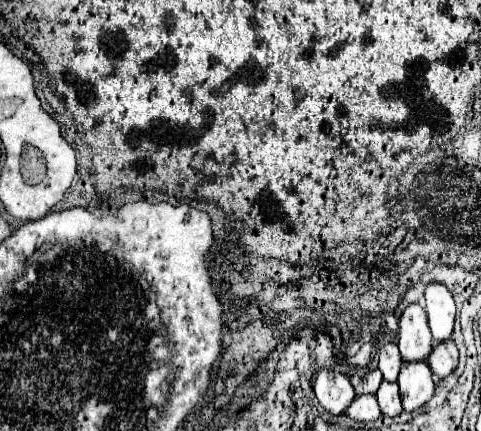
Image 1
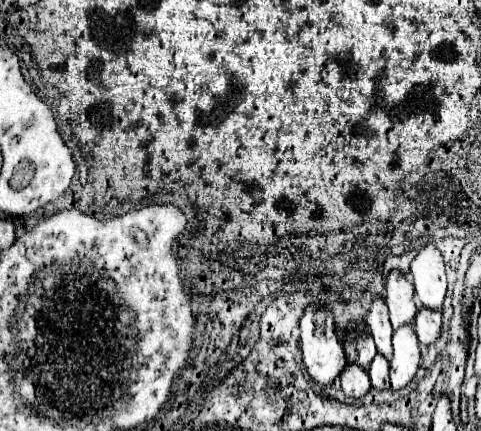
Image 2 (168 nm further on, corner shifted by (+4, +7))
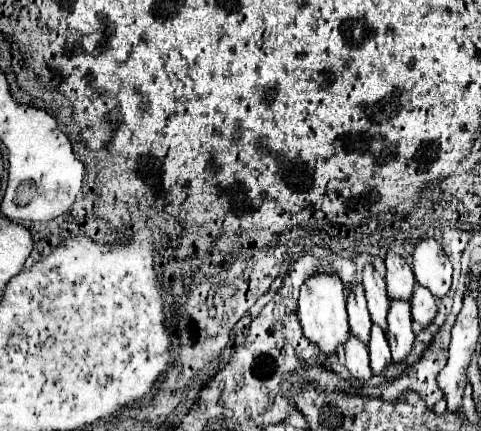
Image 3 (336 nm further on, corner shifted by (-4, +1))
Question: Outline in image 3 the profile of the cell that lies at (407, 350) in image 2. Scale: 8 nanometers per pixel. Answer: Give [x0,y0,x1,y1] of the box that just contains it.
[388,303,416,363]

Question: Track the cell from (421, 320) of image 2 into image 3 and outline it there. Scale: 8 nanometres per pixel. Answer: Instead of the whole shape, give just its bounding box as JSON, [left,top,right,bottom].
[410,285,438,329]

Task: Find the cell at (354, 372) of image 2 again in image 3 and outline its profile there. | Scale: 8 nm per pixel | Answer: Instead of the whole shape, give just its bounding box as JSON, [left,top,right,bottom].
[344,337,372,381]

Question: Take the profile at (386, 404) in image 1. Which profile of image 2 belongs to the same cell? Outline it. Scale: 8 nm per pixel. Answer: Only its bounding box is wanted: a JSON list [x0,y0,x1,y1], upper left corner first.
[368,353,390,389]

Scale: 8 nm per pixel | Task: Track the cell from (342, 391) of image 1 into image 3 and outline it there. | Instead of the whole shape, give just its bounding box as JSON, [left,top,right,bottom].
[298,275,350,355]

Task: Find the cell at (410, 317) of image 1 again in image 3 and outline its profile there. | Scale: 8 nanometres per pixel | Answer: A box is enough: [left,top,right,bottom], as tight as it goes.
[386,251,414,301]

